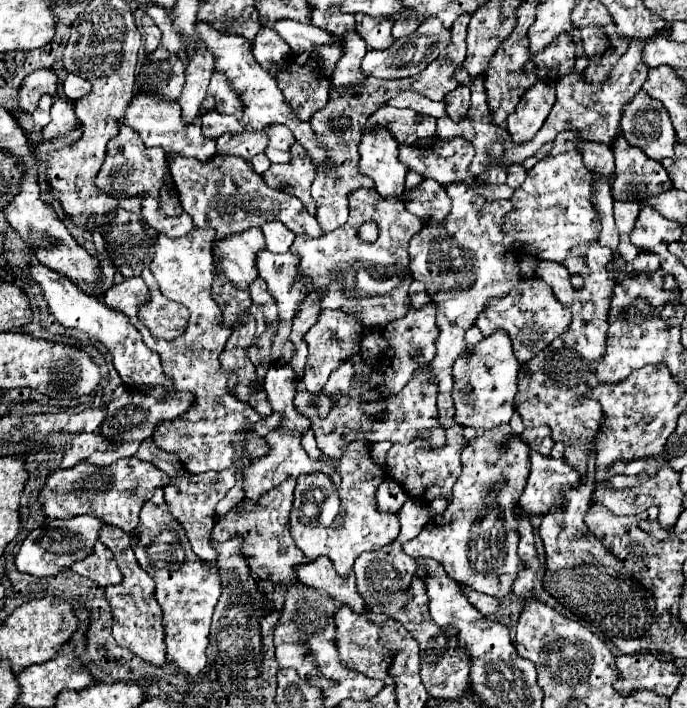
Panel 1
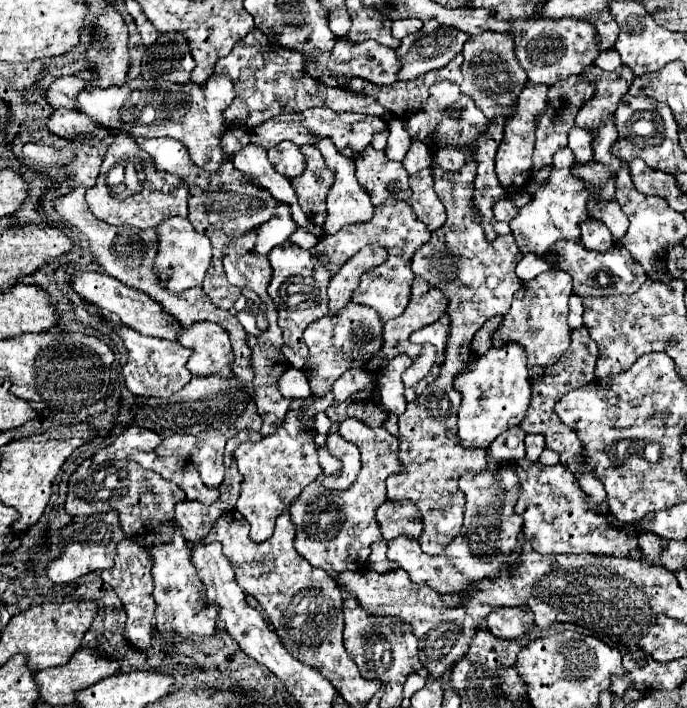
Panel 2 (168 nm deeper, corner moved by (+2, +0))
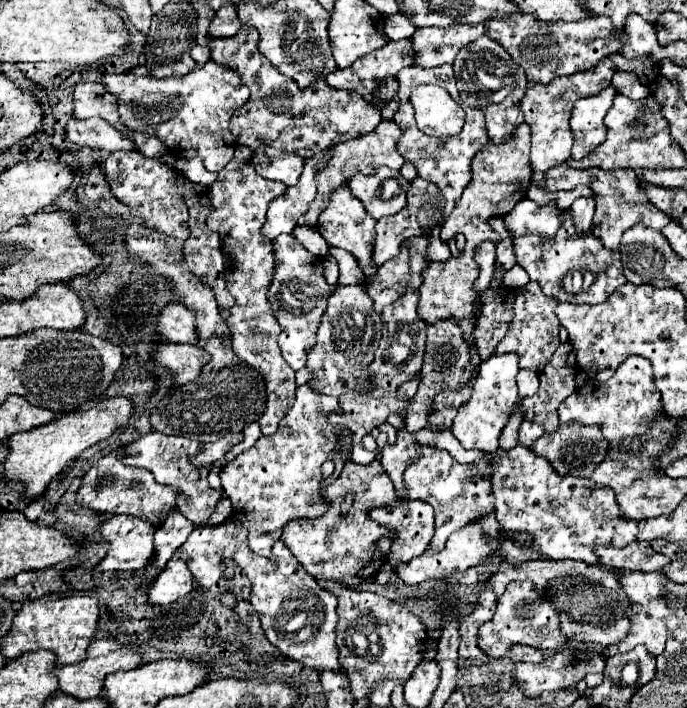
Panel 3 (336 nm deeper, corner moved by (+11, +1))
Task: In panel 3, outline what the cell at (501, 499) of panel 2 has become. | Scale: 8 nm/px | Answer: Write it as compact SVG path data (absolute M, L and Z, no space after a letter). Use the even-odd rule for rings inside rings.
M488 514L488 516L484 516L484 518L480 518L480 520L472 522L472 524L468 524L466 528L456 530L456 532L448 538L444 550L440 550L440 552L426 550L422 556L412 558L412 560L406 562L406 564L400 564L400 566L396 568L396 574L398 574L400 580L404 580L406 584L420 584L420 582L424 582L424 580L428 580L428 578L444 578L444 576L450 576L450 574L454 574L454 572L462 572L462 570L468 570L468 568L472 568L472 566L478 566L484 558L488 558L488 556L498 548L500 542L502 542L502 536L498 534L498 522L496 522L494 514Z

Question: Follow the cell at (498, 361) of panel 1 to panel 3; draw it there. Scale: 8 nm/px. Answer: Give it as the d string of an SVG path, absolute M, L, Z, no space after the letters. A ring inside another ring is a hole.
M494 354L488 360L480 362L472 396L458 410L454 418L454 428L452 428L452 434L460 440L464 448L476 448L476 450L490 452L490 454L498 450L498 436L502 428L506 426L508 416L514 410L514 404L518 398L518 386L516 386L518 370L520 370L518 354L502 354L502 356Z

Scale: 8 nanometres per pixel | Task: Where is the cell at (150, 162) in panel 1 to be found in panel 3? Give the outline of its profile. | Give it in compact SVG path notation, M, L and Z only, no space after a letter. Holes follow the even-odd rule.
M120 150L108 156L104 162L104 174L112 194L132 212L142 216L148 228L180 240L186 240L190 236L188 208L184 202L184 176L178 170L168 168L160 160L146 158L136 150Z

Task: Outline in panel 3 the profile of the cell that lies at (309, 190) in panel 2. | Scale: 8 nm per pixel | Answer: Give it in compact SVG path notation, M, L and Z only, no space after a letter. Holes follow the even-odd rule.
M382 120L380 126L372 132L366 134L364 138L356 138L356 140L348 140L348 142L340 142L332 146L334 156L330 158L328 166L316 176L318 182L318 196L316 200L310 204L308 212L298 220L298 224L306 224L306 226L316 226L318 216L322 214L322 210L328 206L328 194L332 194L332 190L336 186L344 186L348 184L348 178L352 178L352 174L374 174L374 170L378 170L380 166L390 166L400 170L400 166L404 164L404 158L400 156L400 152L396 150L396 142L400 138L402 130L392 122L392 120Z

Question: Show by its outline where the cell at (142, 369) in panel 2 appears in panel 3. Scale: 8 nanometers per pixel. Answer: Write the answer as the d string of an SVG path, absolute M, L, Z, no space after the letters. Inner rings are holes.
M162 342L158 344L154 360L174 372L176 384L188 384L194 382L200 376L200 370L208 364L208 352L196 344Z

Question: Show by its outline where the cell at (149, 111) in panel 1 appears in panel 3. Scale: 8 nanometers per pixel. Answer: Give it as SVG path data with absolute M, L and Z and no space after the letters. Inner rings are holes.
M208 60L204 66L196 66L190 74L180 76L180 78L178 76L134 78L132 74L110 74L102 80L102 84L118 98L118 102L120 102L118 112L130 130L148 132L148 134L158 136L174 154L182 154L182 158L198 156L204 160L204 166L210 172L220 172L228 164L228 160L234 156L236 144L232 142L228 122L230 122L234 110L238 110L240 106L244 106L244 102L248 102L250 90L248 90L248 86L242 84L240 76L234 70L230 70L228 66L220 66L212 60Z

